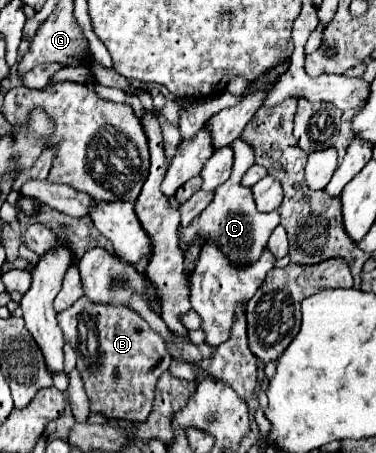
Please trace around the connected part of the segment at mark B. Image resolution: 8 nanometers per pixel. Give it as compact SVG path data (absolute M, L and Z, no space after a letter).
M87 297L75 301L69 309L57 313L59 327L63 329L65 339L77 353L77 369L83 375L85 391L91 403L93 413L101 413L105 417L117 417L127 421L145 421L151 413L153 391L159 381L159 375L169 369L171 355L167 351L165 341L143 321L133 309L129 307L113 307L113 305L97 305L91 303Z

